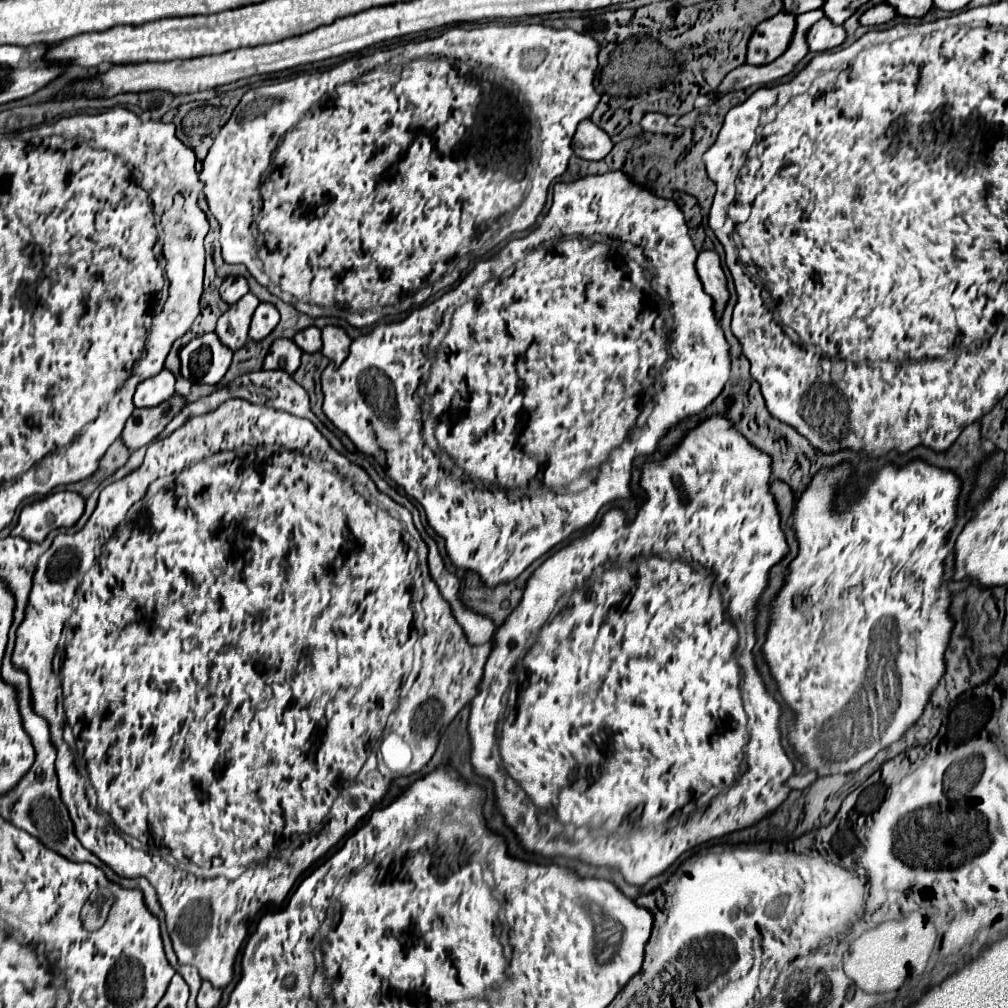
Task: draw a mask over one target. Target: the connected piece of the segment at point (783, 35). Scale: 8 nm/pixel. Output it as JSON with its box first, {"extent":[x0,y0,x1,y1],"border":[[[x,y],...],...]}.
{"extent":[747,12,795,66],"border":[[[781,12],[763,24],[759,24],[749,40],[747,62],[751,66],[763,66],[777,60],[791,44],[795,30],[795,16]]]}

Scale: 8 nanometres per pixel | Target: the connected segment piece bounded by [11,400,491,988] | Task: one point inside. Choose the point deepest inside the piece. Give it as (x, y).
(297, 638)

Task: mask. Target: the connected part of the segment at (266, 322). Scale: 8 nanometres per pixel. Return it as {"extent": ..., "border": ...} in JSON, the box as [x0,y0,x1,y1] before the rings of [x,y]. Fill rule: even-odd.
{"extent":[249,304,279,340],"border":[[[259,304],[257,312],[251,320],[249,338],[251,340],[263,340],[273,332],[273,328],[279,324],[279,312],[271,304]]]}

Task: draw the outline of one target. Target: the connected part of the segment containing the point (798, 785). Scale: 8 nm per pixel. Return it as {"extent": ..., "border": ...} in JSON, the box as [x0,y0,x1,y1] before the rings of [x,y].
{"extent":[785,771,818,790],"border":[[[806,771],[806,773],[799,773],[792,775],[785,783],[793,790],[803,790],[818,779],[818,774],[815,771]]]}

